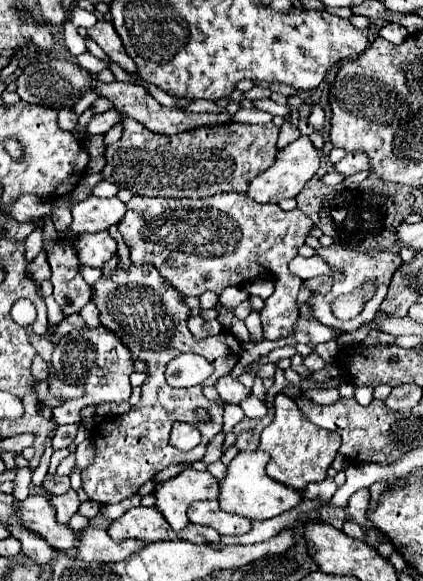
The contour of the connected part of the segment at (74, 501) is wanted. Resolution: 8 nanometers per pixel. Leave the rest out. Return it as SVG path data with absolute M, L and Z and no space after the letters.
M70 489L68 493L64 495L56 495L56 497L50 497L50 503L52 507L56 509L56 519L58 523L68 523L68 519L78 511L80 507L80 501L78 501L78 495L74 489Z

